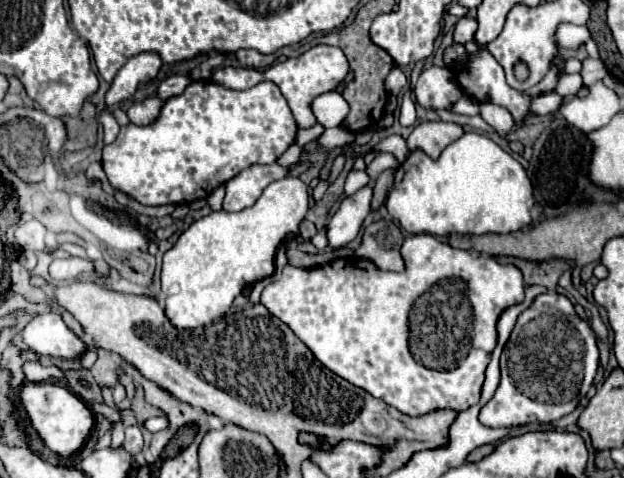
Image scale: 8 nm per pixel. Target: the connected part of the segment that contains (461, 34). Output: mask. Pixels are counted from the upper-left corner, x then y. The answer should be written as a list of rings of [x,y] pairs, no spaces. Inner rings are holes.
[[[463,17],[463,19],[459,19],[459,23],[455,25],[455,35],[453,35],[453,39],[455,39],[457,43],[473,41],[475,29],[477,29],[477,21],[471,19],[471,17]]]

